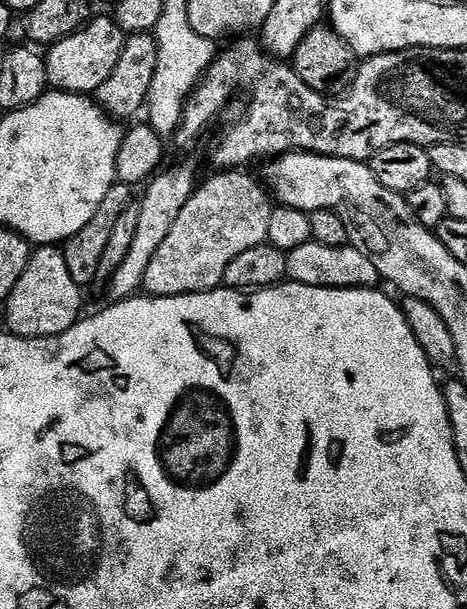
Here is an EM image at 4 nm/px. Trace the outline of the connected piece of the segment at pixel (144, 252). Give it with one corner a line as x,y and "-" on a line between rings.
179,163
176,167
169,167
160,170
146,184
147,192
138,200
141,205
141,214
137,220
137,234
133,236
133,245
129,248
125,261
121,261
117,273
113,273
113,277
109,281
112,300
122,301
140,294
145,281
145,269
149,269
149,261
153,261
153,253
157,253
157,249
161,249
161,244
165,242
169,229
173,229
173,221
177,221
181,209
185,209
185,201
189,201
189,197
196,189
197,178
195,179
193,164

